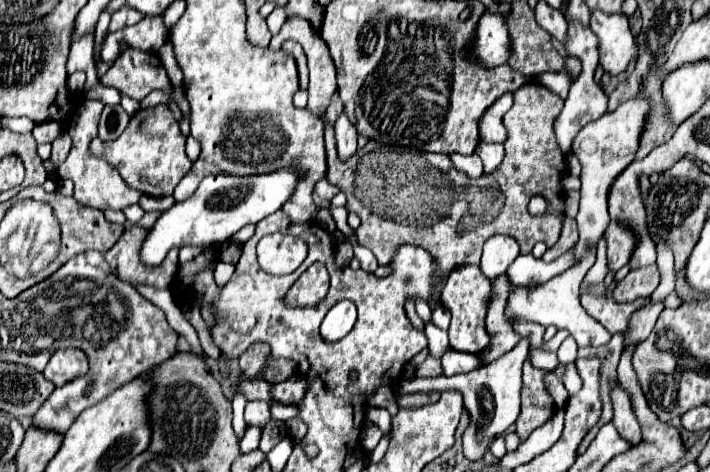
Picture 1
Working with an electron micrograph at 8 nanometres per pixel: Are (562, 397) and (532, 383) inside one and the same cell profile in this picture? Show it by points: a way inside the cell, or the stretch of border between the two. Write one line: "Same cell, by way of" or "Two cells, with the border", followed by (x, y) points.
Two cells, with the border (547, 372), (546, 376), (543, 378), (543, 382), (546, 391), (548, 392), (548, 395), (550, 395), (551, 400), (554, 400), (555, 406), (557, 408)

